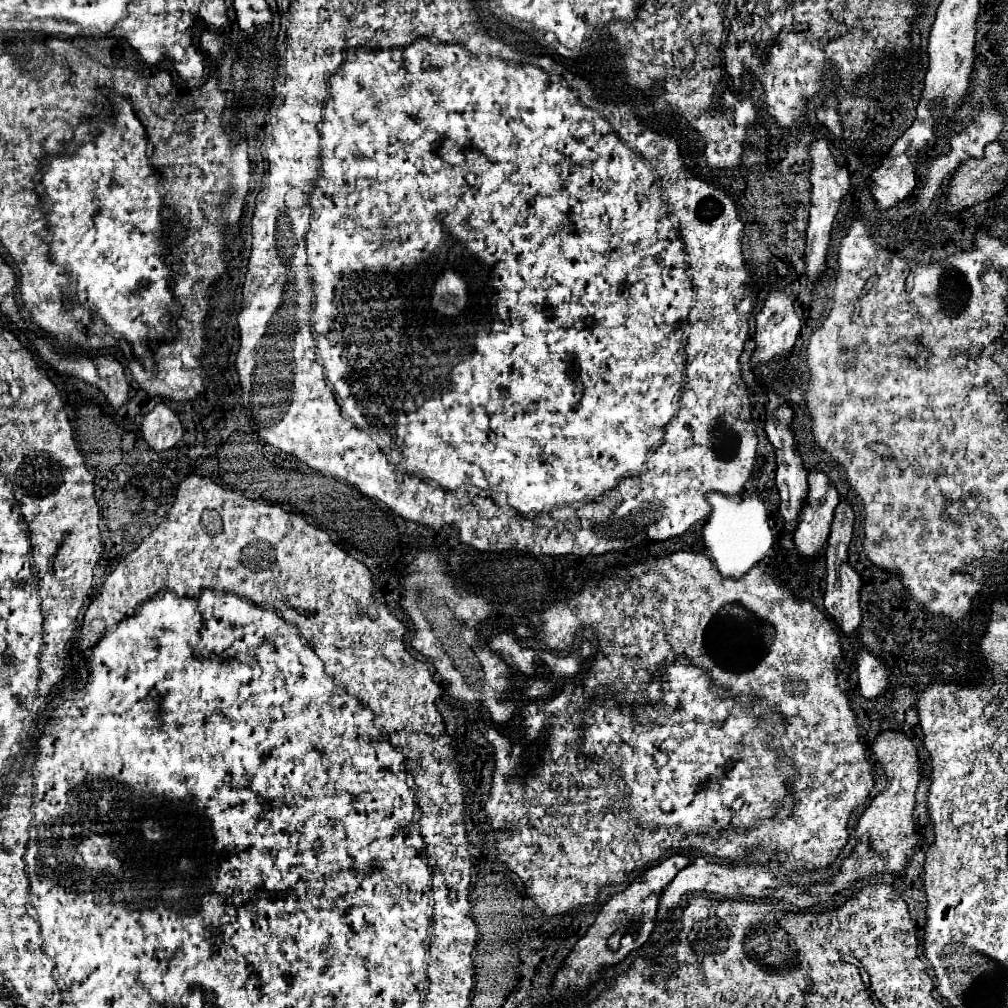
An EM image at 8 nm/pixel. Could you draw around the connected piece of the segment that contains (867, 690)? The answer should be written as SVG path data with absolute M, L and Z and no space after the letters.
M867 649L859 653L857 673L859 673L859 691L863 697L875 699L887 689L887 667L875 653Z

